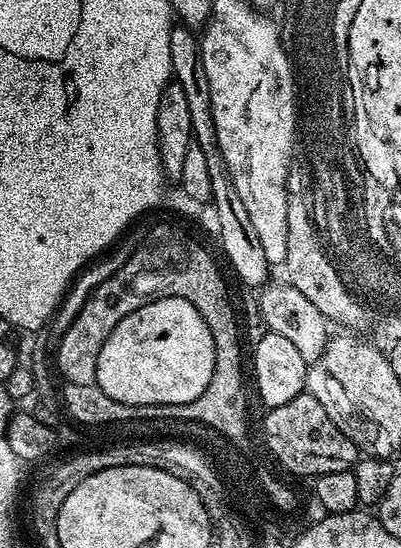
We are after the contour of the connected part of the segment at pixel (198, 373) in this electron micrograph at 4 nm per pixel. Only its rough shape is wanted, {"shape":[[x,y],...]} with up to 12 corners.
{"shape":[[179,297],[117,318],[98,388],[183,405],[208,387],[212,331]]}

